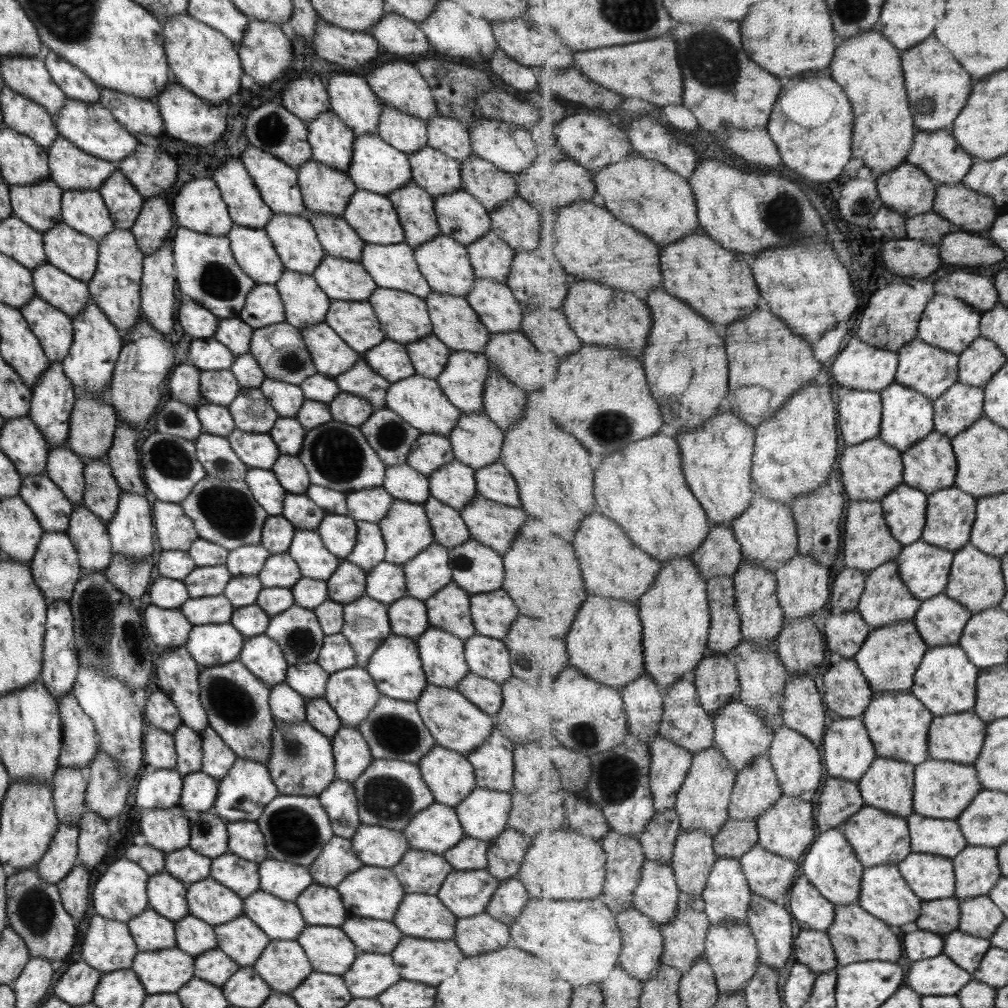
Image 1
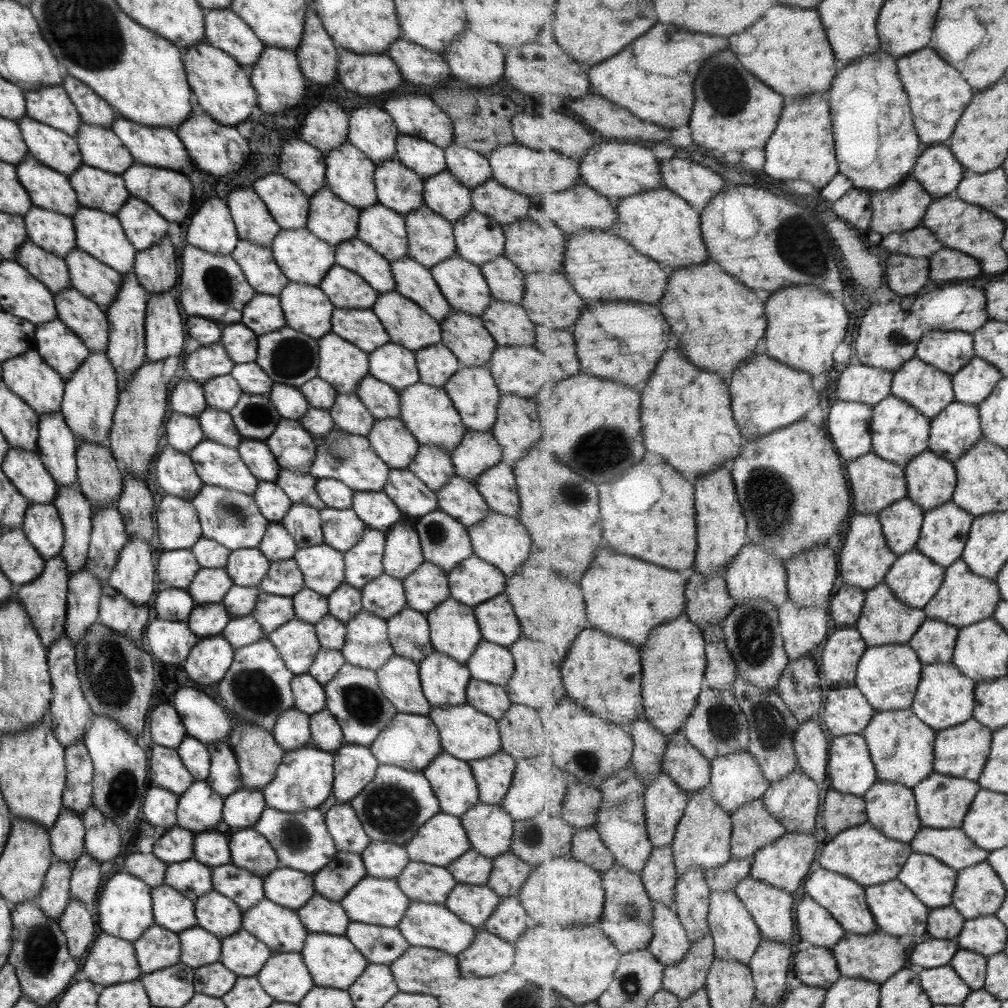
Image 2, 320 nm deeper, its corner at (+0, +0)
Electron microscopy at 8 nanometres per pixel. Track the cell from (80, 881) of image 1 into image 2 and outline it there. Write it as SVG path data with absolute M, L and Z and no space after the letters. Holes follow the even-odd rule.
M71 897L57 923L64 934L69 956L76 963L83 958L95 938L95 924L89 913L78 900Z

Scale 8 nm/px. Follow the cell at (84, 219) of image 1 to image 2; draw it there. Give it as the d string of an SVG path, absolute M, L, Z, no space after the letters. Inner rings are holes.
M79 206L71 220L77 249L96 258L101 264L116 270L120 275L132 272L136 250L127 240L115 215Z

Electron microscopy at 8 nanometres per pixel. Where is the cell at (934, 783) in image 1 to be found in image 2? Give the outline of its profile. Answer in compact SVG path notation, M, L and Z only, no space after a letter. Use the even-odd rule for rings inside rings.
M934 771L934 774L931 774L924 782L921 782L921 785L915 786L912 790L916 795L918 815L923 826L935 829L961 829L969 810L972 809L975 797L980 793L982 787L975 780L956 778Z

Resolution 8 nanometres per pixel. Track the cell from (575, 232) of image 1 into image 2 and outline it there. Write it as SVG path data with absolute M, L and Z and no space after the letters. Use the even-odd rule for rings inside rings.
M582 230L567 238L563 272L568 275L577 294L585 300L639 300L659 304L665 296L669 274L659 262L641 254L614 230Z

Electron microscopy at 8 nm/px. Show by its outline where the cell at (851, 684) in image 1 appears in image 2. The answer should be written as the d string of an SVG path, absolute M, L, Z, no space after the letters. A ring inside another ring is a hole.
M840 684L826 698L822 720L834 737L863 734L877 713L856 685Z

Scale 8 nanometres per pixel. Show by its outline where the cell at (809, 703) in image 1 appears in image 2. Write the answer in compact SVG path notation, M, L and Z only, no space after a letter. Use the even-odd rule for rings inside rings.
M809 720L799 725L794 746L799 758L798 766L821 784L827 780L827 766L829 766L829 740L817 722Z

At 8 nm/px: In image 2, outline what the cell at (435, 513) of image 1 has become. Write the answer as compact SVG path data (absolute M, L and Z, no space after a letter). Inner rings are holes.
M438 509L416 518L421 554L425 562L438 566L443 573L472 555L470 538L465 526Z

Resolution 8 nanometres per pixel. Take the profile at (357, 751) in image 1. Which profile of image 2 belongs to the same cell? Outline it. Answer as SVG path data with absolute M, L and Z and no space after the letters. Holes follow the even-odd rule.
M343 744L332 755L332 795L336 803L349 803L373 780L379 764L366 746Z

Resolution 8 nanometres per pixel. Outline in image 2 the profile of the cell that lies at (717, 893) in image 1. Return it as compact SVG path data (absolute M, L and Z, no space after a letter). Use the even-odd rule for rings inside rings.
M713 890L709 906L708 922L710 934L716 943L716 958L738 960L749 964L763 939L760 926L751 915L746 904L734 892Z

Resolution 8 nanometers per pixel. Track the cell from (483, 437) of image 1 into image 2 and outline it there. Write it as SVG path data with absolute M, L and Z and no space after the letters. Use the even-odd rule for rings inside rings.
M465 430L461 442L449 455L454 475L474 485L482 472L500 462L500 454L490 433Z

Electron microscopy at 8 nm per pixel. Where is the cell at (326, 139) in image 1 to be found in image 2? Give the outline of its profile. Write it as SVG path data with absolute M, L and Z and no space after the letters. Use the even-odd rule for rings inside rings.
M347 140L325 154L324 165L326 168L325 187L341 199L341 202L357 209L378 203L373 180L376 166L360 150L349 144Z

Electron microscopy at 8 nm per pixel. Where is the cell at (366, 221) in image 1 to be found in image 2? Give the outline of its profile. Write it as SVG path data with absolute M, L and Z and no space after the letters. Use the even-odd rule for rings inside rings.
M379 203L359 209L356 238L393 262L407 257L404 217Z

